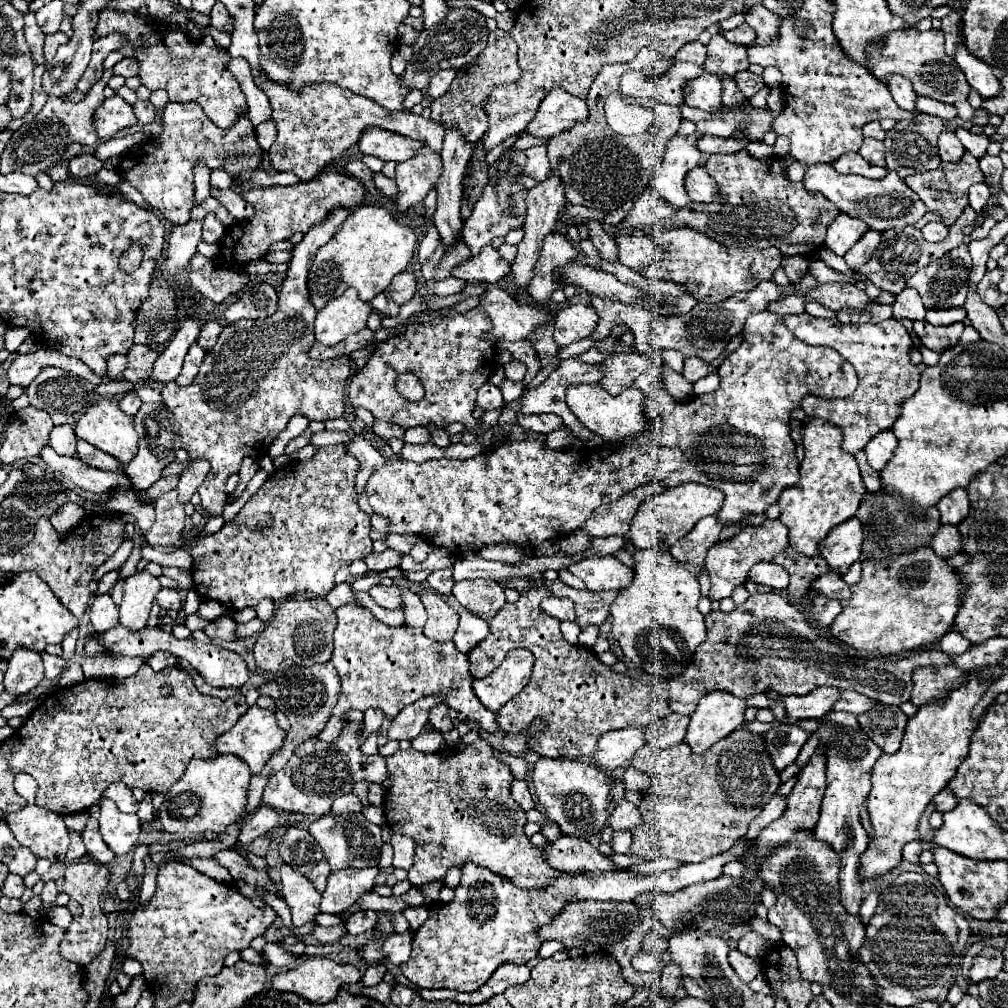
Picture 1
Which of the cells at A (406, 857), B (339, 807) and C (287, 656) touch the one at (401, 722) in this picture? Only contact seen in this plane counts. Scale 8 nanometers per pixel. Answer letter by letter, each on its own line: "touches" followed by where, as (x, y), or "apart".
A: apart
B: apart
C: apart

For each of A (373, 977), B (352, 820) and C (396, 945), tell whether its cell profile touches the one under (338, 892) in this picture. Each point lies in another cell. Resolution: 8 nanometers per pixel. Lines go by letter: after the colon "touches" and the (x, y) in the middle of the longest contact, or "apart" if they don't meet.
A: apart
B: touches (355, 867)
C: apart

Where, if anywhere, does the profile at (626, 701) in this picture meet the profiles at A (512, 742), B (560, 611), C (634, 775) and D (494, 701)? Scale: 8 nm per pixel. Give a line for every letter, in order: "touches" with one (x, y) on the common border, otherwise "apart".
A: touches (516, 733)
B: touches (546, 612)
C: apart
D: touches (500, 664)

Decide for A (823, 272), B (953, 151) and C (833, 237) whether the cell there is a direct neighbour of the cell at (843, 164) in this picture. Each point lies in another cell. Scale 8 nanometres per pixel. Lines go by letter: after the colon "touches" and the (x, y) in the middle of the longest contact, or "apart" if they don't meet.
A: apart
B: apart
C: apart

